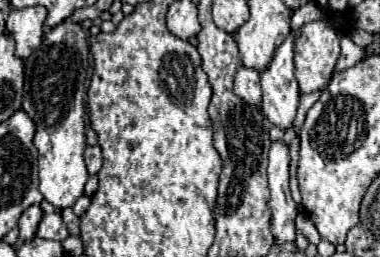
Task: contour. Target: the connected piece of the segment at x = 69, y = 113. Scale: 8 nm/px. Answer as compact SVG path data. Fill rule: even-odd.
M63 20L47 30L43 44L25 60L23 110L35 120L35 148L39 150L39 192L55 208L73 206L83 194L89 172L83 162L85 136L85 78L89 68L89 44L83 28L73 20Z

